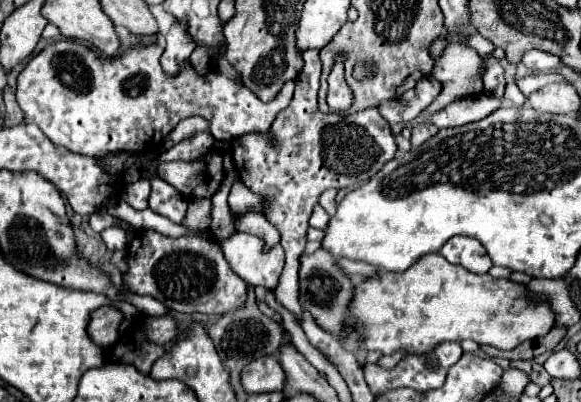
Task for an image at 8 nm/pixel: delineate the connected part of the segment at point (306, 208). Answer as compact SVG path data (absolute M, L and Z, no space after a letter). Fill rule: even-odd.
M305 51L303 59L305 67L295 79L293 101L275 117L269 133L247 133L231 141L233 167L237 175L249 191L263 199L263 213L281 235L285 267L283 275L279 277L279 287L275 289L275 299L295 315L297 323L303 321L303 309L297 301L299 257L307 245L307 221L319 201L319 195L329 187L343 189L349 185L367 183L397 151L391 129L375 107L359 113L321 113L317 107L319 77L323 67L319 51ZM361 147L383 159L361 159Z

